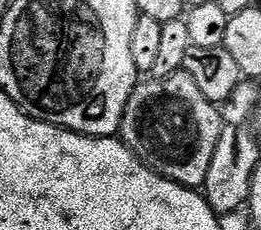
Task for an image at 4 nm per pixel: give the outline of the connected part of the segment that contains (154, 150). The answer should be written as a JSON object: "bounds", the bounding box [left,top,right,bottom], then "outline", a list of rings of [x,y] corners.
{"bounds":[119,71,221,190],"outline":[[[184,71],[175,75],[167,75],[166,77],[150,76],[148,79],[142,80],[133,88],[131,99],[127,99],[127,111],[121,120],[121,128],[119,130],[120,140],[139,158],[148,169],[153,169],[159,175],[163,175],[167,179],[171,179],[175,183],[185,185],[189,189],[200,190],[207,179],[207,171],[211,171],[211,158],[215,156],[215,147],[219,147],[219,135],[221,134],[221,111],[220,108],[211,99],[207,99],[207,95],[203,95],[203,91],[199,91],[195,79],[191,79],[191,75],[187,75]]]}

